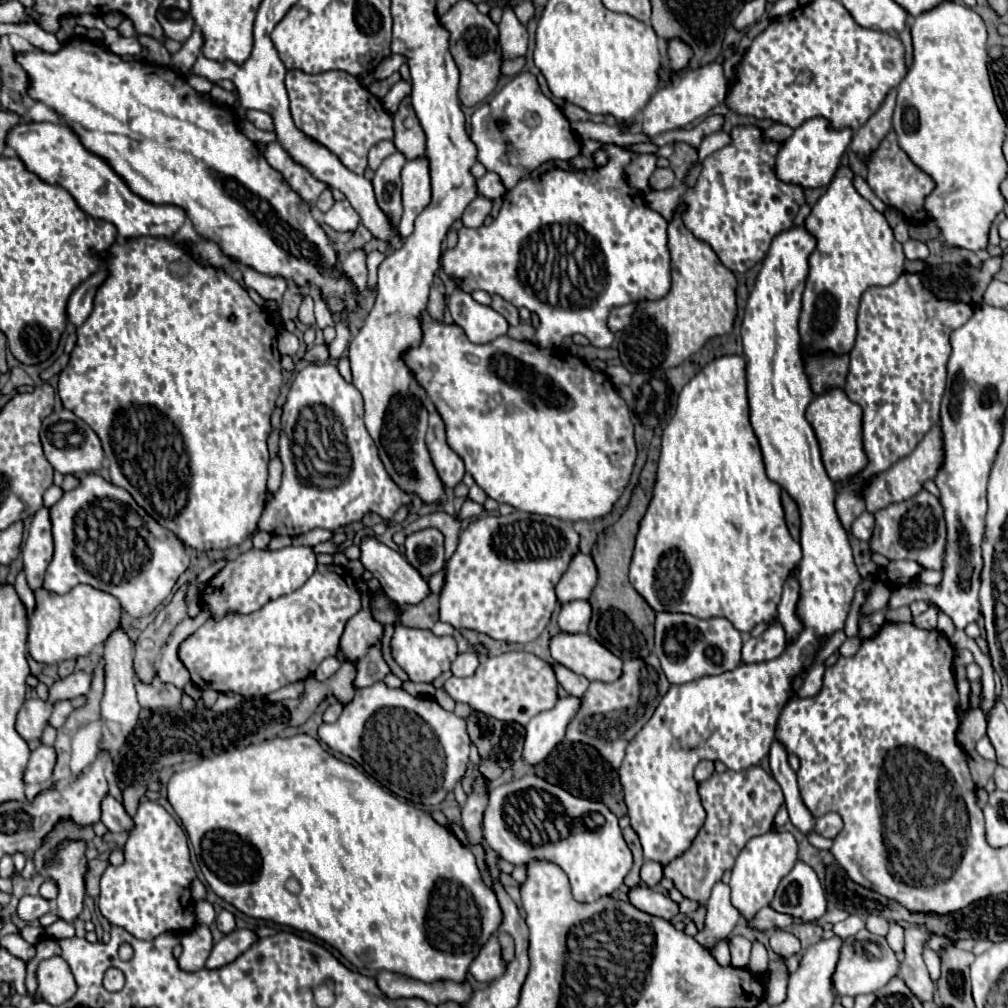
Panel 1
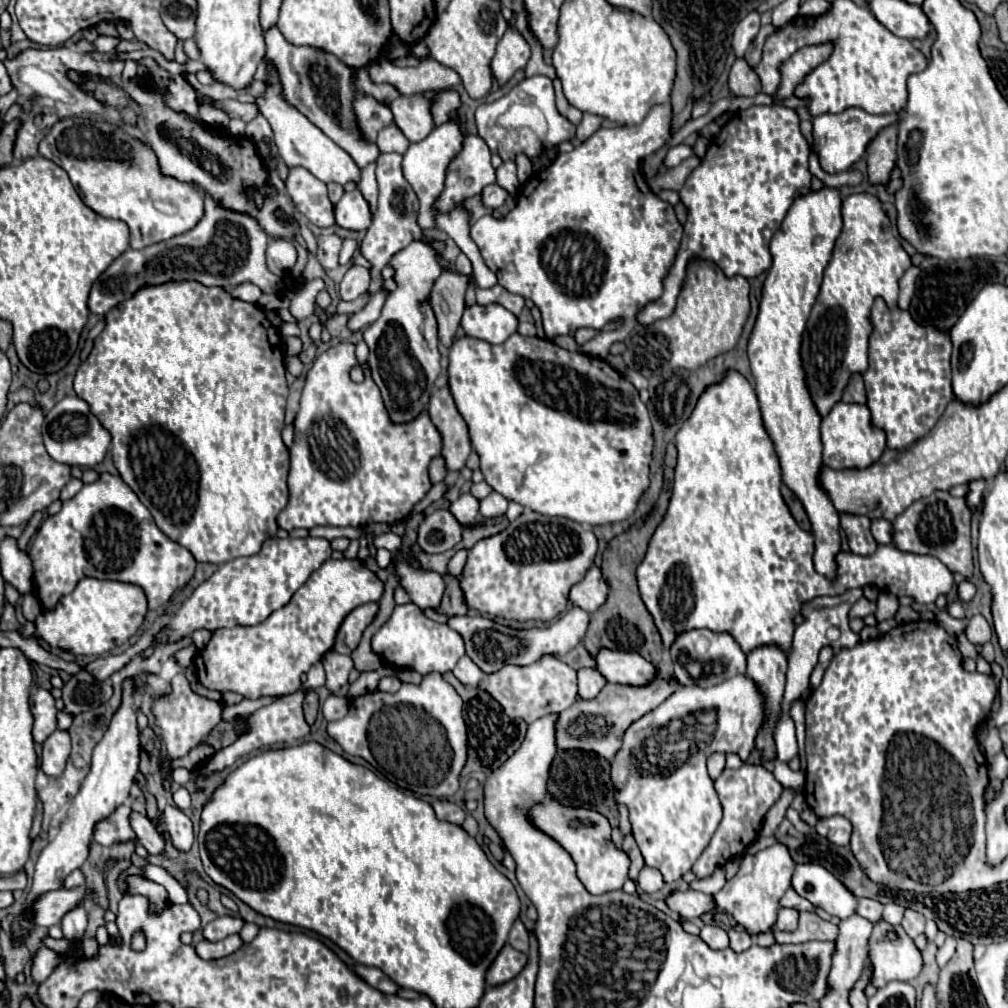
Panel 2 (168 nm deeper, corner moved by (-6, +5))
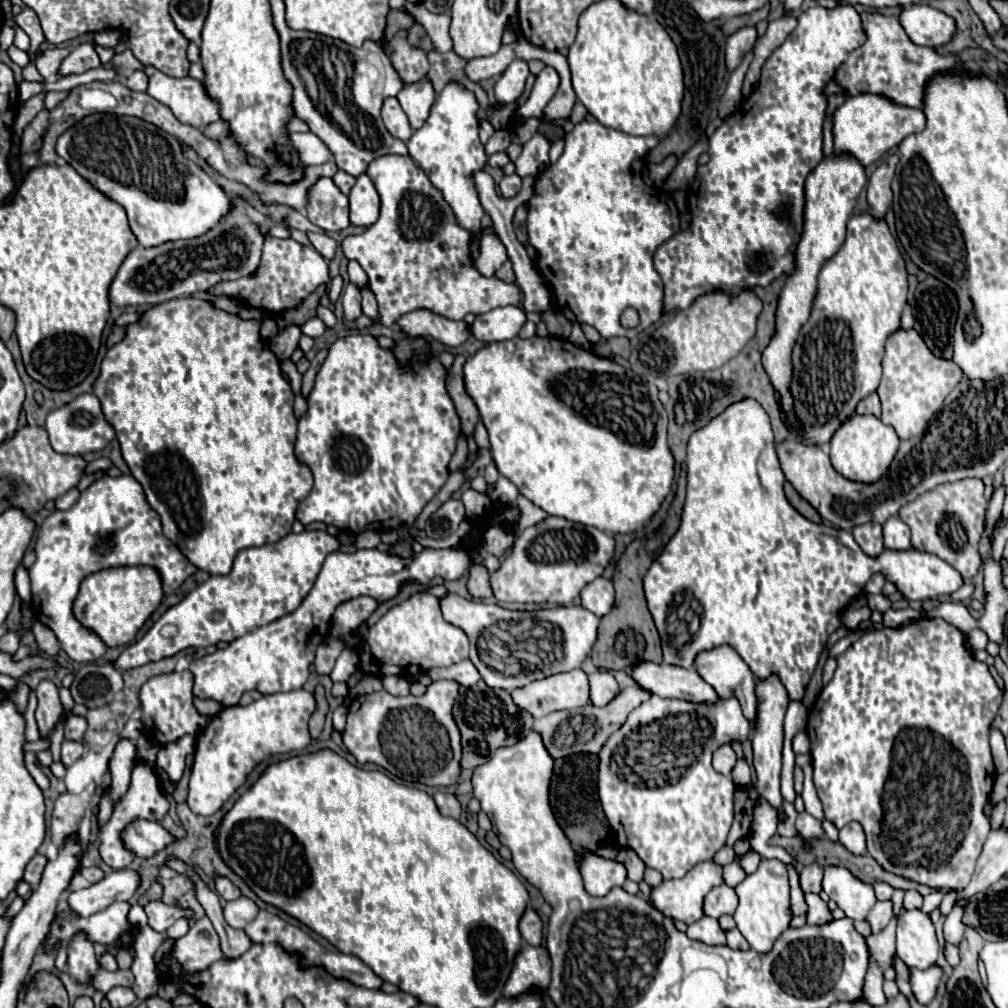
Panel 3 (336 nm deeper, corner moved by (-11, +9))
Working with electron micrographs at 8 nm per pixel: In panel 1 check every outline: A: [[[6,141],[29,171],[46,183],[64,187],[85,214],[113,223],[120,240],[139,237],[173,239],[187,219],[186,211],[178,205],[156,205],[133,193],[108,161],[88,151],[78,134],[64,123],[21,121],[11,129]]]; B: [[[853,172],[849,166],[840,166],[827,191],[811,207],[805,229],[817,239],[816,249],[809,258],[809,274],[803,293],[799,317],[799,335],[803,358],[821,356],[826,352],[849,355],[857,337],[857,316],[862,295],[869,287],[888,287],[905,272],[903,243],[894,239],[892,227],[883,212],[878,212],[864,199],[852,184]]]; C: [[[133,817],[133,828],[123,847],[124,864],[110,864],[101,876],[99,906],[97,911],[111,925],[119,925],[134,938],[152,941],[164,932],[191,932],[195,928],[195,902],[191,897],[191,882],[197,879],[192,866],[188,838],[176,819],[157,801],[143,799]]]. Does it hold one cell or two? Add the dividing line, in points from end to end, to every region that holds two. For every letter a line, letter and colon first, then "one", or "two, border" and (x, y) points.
A: one
B: one
C: one

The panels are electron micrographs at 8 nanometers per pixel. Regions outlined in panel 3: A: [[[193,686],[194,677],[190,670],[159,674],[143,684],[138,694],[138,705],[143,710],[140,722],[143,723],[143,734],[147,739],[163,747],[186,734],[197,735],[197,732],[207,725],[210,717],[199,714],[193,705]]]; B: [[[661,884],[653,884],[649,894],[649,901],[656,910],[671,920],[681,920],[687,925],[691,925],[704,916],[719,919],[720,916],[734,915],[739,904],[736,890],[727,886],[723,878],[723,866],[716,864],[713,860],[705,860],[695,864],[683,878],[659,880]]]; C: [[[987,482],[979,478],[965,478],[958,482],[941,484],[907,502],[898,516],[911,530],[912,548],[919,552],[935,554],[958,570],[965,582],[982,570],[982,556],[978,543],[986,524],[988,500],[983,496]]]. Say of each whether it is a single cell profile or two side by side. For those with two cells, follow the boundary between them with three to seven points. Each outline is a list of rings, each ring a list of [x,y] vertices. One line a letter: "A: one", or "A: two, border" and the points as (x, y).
A: one
B: two, border (723, 883), (714, 887), (705, 896), (703, 900), (704, 914)
C: one

